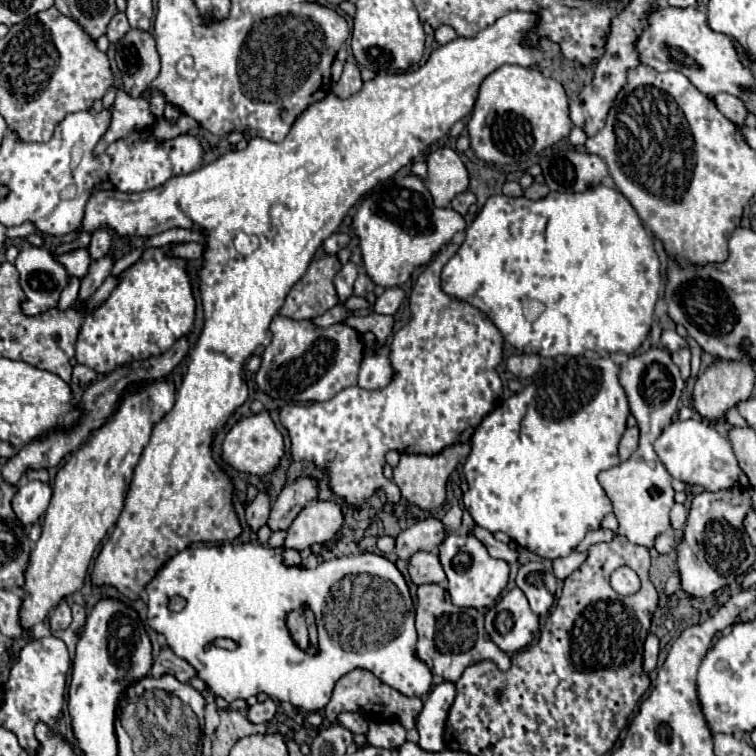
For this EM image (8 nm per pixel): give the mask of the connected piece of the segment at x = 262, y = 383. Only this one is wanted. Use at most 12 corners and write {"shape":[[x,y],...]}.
{"shape":[[275,316],[257,386],[285,402],[357,384],[347,324]]}

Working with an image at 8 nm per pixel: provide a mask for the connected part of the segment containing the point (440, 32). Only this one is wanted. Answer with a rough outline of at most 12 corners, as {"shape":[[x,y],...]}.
{"shape":[[439,26],[435,40],[447,44],[457,38],[451,26]]}

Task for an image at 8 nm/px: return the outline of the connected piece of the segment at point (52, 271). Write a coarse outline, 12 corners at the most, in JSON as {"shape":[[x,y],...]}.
{"shape":[[21,250],[15,266],[27,316],[57,306],[69,274],[49,250]]}

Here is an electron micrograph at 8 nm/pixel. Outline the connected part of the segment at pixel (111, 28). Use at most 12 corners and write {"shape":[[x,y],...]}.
{"shape":[[117,12],[107,26],[107,38],[117,44],[131,26],[123,12]]}

